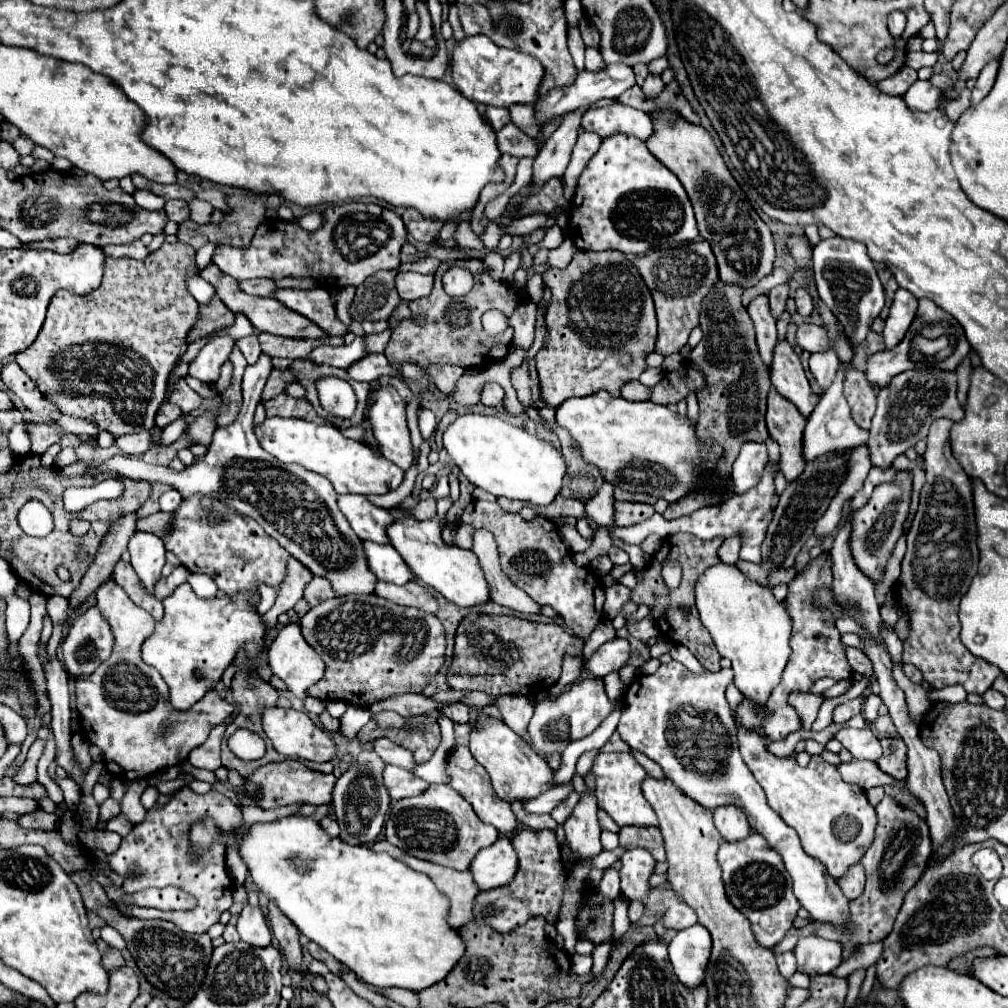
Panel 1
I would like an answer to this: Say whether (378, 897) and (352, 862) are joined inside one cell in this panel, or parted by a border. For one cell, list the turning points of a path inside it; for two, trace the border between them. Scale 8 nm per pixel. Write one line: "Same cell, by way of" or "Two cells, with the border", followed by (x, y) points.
Same cell, by way of (365, 884)

